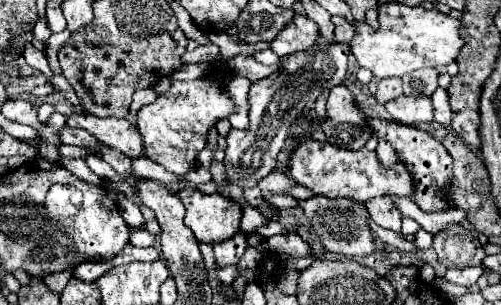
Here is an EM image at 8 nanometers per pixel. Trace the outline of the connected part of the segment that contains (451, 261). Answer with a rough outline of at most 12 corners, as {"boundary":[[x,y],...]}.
{"boundary":[[451,226],[433,236],[445,268],[479,266],[485,250],[477,236]]}

